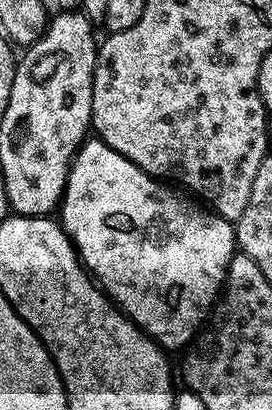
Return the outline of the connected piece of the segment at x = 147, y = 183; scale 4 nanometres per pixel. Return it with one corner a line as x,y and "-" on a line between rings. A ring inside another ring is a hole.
88,139
80,145
75,158
71,160
61,202
61,224
75,244
87,272
130,317
131,322
159,346
172,345
182,350
208,320
237,246
232,222
214,211
208,211
202,204
191,205
190,196
174,191
179,192
156,178
148,177
145,171
138,169
131,161
124,161
121,154
102,141

